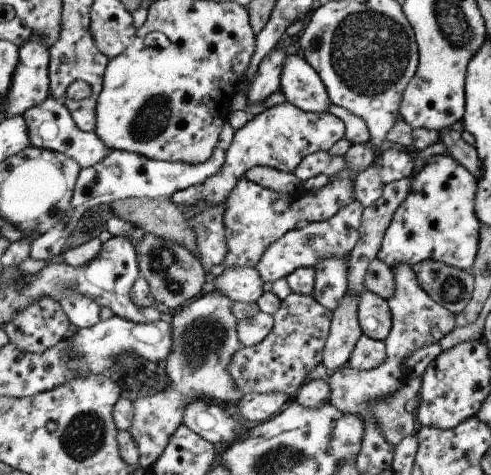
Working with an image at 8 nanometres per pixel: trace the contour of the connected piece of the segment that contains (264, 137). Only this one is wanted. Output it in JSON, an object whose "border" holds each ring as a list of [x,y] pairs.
{"border":[[[288,101],[281,105],[267,108],[262,113],[250,119],[243,129],[236,131],[234,141],[227,146],[226,163],[215,177],[207,179],[203,185],[195,185],[179,191],[171,199],[179,207],[215,207],[221,203],[227,204],[229,195],[237,181],[246,178],[253,167],[269,166],[283,173],[295,173],[297,167],[310,154],[319,151],[329,151],[344,137],[343,123],[329,113],[311,113],[296,107]]]}

